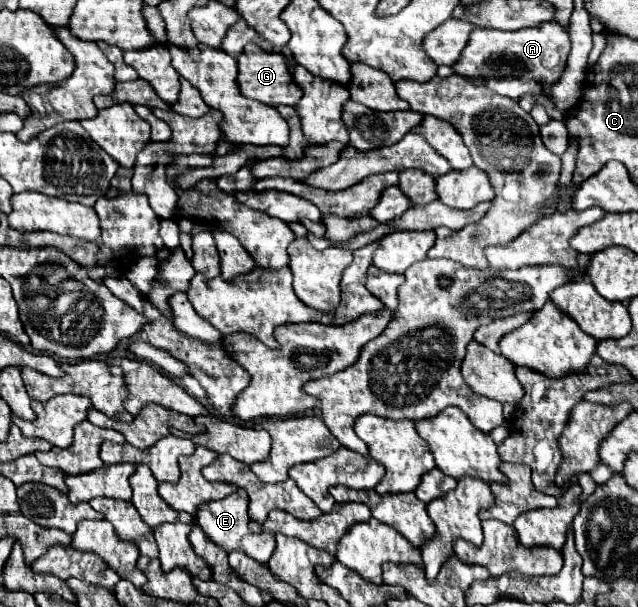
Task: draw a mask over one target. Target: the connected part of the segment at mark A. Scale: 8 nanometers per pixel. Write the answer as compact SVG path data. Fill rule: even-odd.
M546 23L518 31L476 29L470 35L466 49L462 51L462 61L458 61L458 65L452 65L452 69L454 73L468 79L482 77L490 91L518 101L524 93L530 93L530 83L548 87L558 81L566 67L569 53L568 29L562 29L560 23Z

